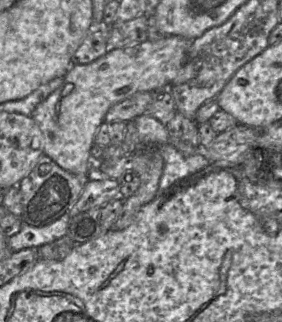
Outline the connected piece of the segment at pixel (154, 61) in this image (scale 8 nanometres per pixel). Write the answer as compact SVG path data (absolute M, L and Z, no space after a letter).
M171 35L130 47L109 49L105 55L89 64L74 64L64 76L63 83L40 102L31 114L43 134L43 154L70 173L89 174L93 167L91 149L95 135L108 110L136 93L170 87L188 59L190 45L191 41L184 37Z

